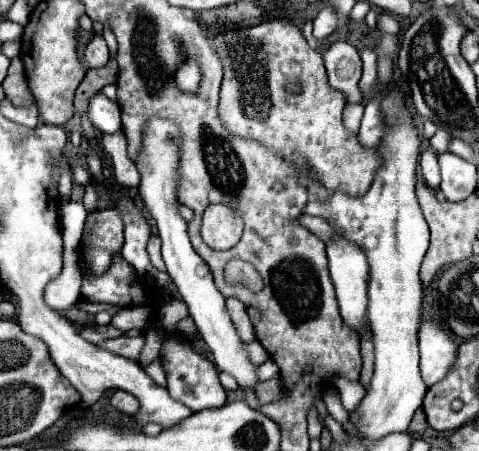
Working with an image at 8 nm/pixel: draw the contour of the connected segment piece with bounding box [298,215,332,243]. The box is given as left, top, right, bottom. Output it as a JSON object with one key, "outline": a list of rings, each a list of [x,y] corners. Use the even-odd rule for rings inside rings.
{"outline":[[[302,215],[302,217],[298,217],[298,221],[300,221],[300,225],[302,225],[302,227],[306,227],[306,229],[308,229],[308,231],[312,231],[314,235],[318,235],[324,243],[328,243],[328,241],[330,241],[330,237],[332,237],[332,229],[330,229],[330,225],[328,225],[328,221],[326,221],[326,219],[322,219],[322,217]]]}

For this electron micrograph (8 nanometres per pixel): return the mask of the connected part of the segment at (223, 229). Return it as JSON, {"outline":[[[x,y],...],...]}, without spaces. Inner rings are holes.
{"outline":[[[210,205],[202,219],[202,239],[212,249],[230,249],[242,237],[242,217],[226,205]]]}

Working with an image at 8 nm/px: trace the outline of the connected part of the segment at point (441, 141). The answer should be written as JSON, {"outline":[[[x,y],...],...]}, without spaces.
{"outline":[[[438,129],[438,131],[434,133],[434,137],[430,139],[430,145],[432,145],[432,149],[434,149],[436,153],[446,153],[450,139],[452,139],[452,137],[450,137],[446,131]]]}

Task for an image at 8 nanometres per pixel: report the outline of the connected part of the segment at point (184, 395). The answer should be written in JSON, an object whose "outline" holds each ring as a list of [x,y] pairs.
{"outline":[[[166,337],[164,343],[162,343],[160,359],[162,359],[162,365],[166,369],[170,395],[174,399],[178,399],[180,403],[184,403],[186,407],[190,407],[192,411],[222,407],[226,403],[226,391],[218,381],[216,367],[204,355],[194,353],[192,347],[186,341],[182,341],[180,337],[170,337],[170,339]]]}

